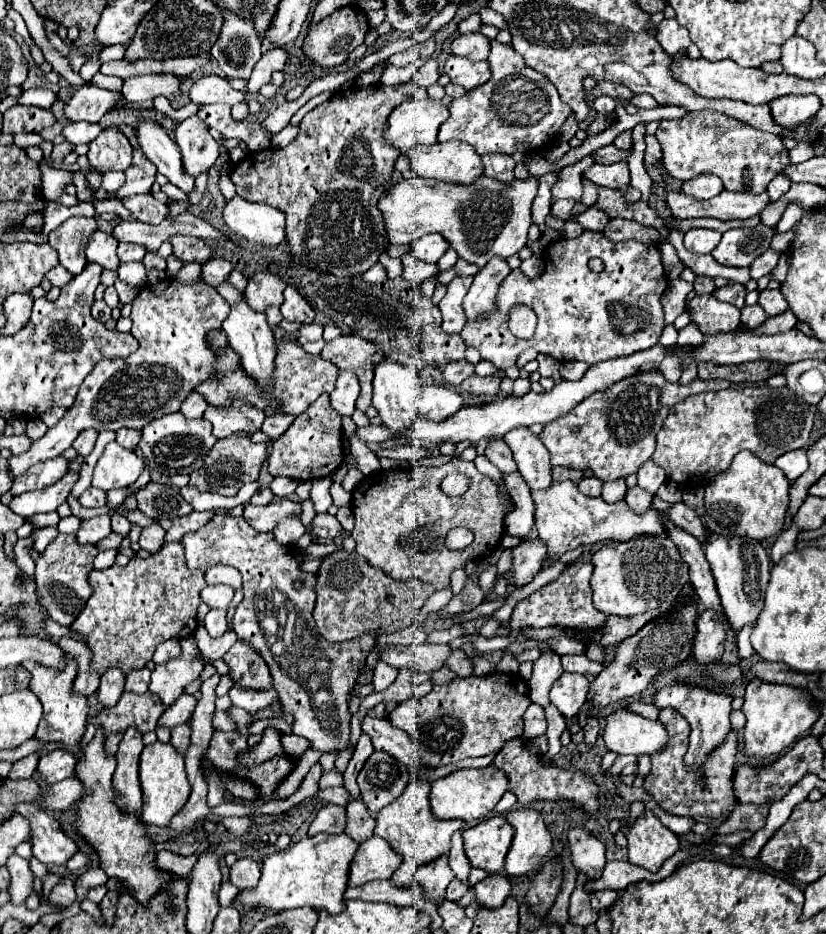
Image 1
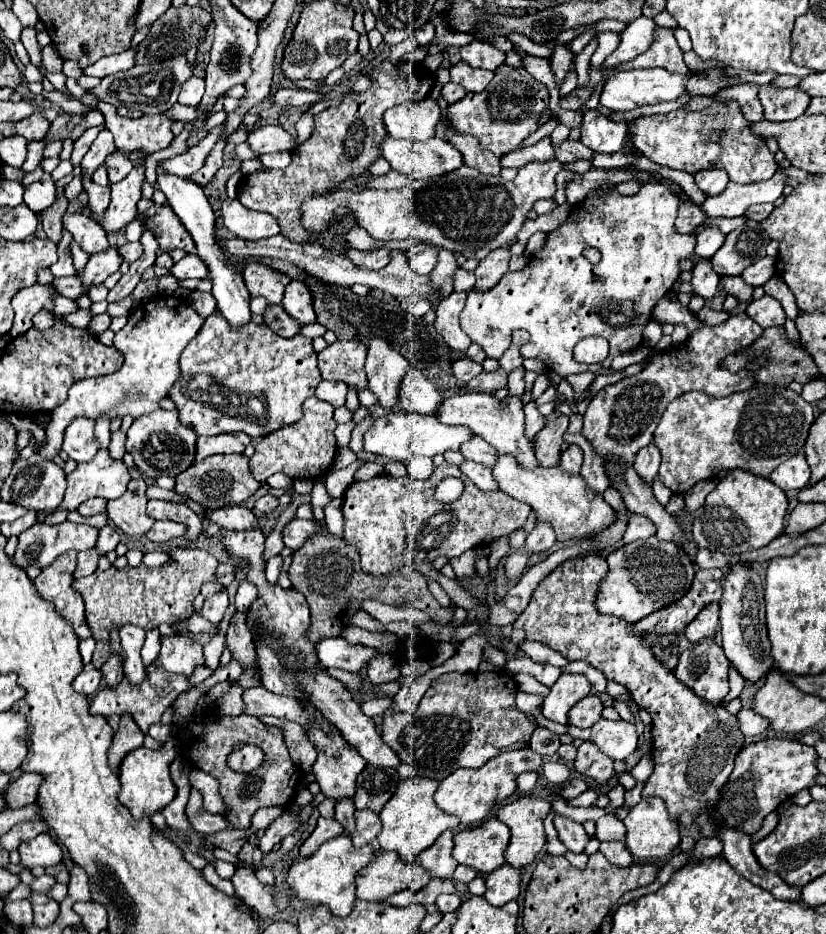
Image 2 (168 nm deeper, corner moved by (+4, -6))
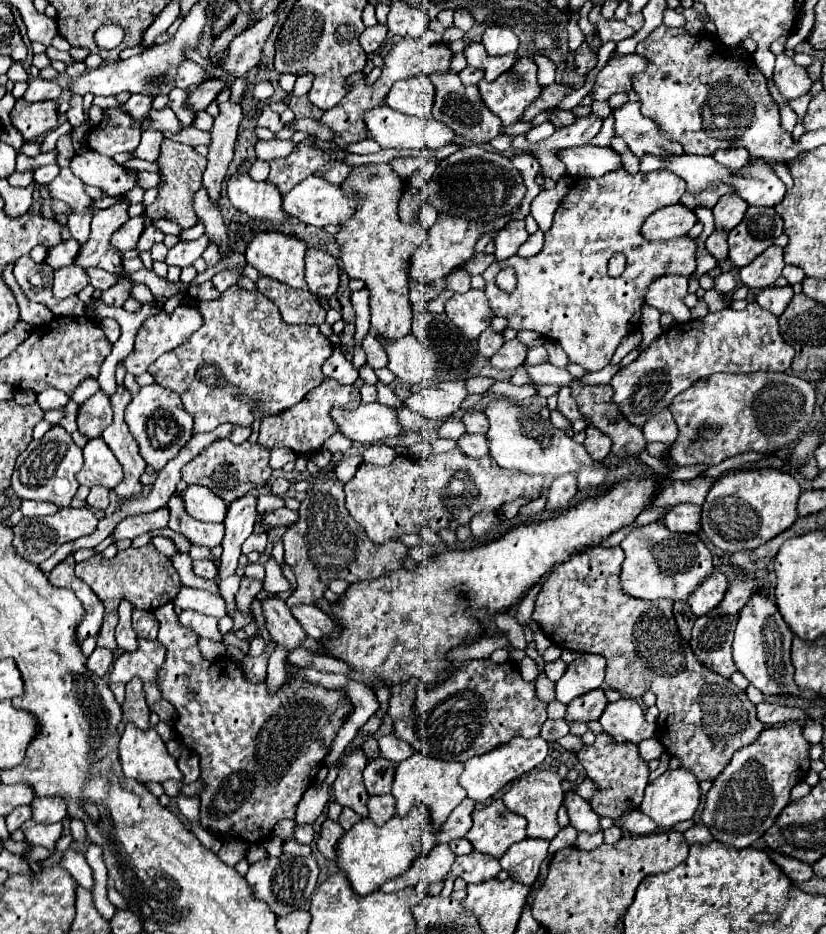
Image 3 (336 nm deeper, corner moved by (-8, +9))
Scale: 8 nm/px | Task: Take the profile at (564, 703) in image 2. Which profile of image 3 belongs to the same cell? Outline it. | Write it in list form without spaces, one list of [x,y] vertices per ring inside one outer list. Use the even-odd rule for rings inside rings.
[[[581,654],[577,660],[573,660],[567,666],[567,672],[557,682],[557,700],[563,704],[569,704],[573,698],[587,694],[591,690],[597,690],[603,684],[603,678],[605,678],[605,658],[597,654]]]

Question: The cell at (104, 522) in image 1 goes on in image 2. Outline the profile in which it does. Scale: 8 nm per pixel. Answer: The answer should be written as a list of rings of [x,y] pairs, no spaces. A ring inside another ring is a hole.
[[[35,523],[25,533],[19,535],[19,545],[13,555],[13,563],[21,569],[33,567],[47,567],[53,559],[69,549],[87,551],[95,545],[97,529],[89,525],[75,525],[75,523]]]

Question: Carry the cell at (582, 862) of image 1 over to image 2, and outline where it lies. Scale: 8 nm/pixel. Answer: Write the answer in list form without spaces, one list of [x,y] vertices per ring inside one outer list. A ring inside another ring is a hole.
[[[555,815],[553,825],[555,825],[557,835],[563,841],[563,845],[567,849],[571,849],[571,851],[581,853],[585,849],[585,845],[589,843],[589,837],[587,837],[587,833],[585,833],[581,823],[575,823],[573,819],[563,817],[563,815]]]

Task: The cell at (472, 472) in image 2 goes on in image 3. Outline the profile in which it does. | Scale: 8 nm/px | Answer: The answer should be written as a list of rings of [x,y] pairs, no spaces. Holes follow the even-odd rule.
[[[465,434],[463,438],[457,440],[459,450],[471,458],[483,458],[489,454],[489,442],[485,436],[479,434]]]

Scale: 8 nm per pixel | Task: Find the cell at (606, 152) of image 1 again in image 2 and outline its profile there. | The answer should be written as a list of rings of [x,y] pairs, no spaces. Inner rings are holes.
[[[565,139],[561,145],[555,147],[555,157],[561,163],[571,163],[577,159],[593,159],[593,151],[589,151],[589,147],[585,147],[581,141]]]

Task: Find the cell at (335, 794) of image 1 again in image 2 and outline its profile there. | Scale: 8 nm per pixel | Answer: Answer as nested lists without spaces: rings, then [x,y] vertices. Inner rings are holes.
[[[191,789],[191,797],[185,807],[185,815],[187,815],[191,827],[203,835],[209,835],[209,833],[215,833],[221,829],[229,829],[227,821],[221,815],[213,815],[203,809],[203,797],[197,789]]]

